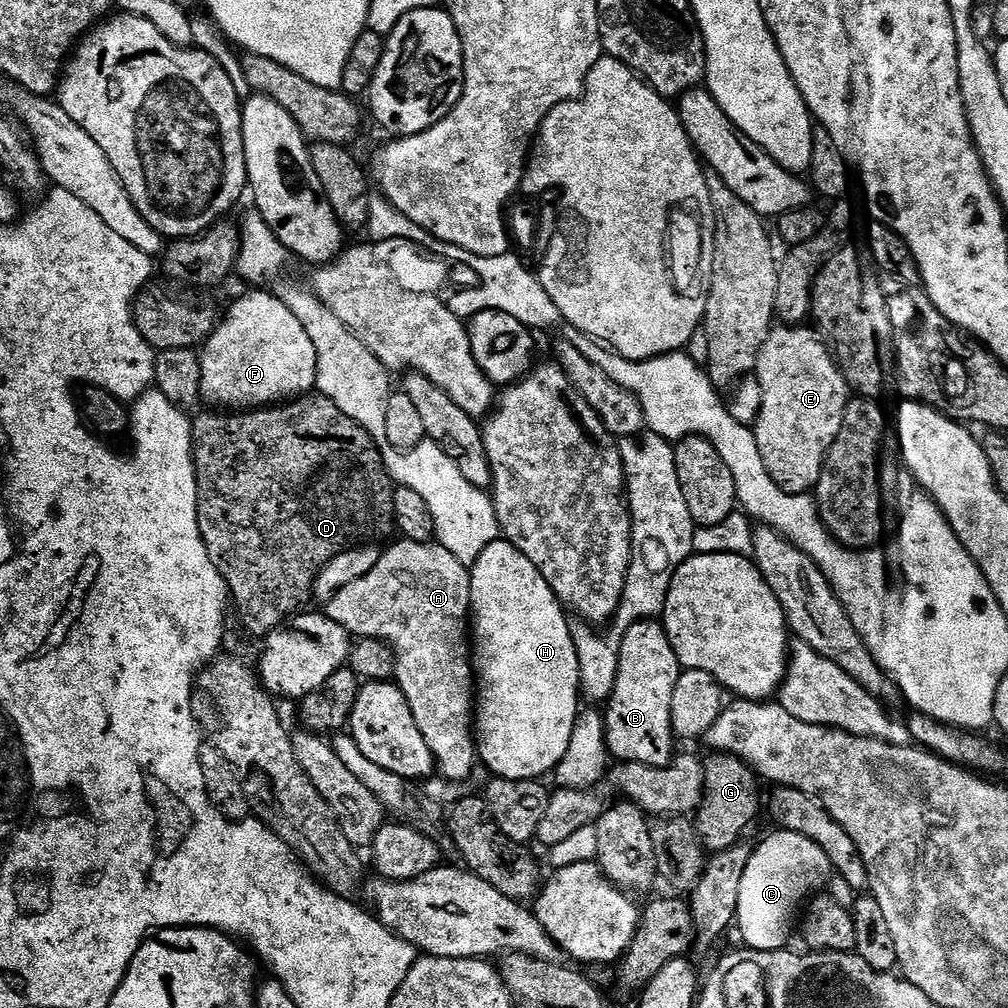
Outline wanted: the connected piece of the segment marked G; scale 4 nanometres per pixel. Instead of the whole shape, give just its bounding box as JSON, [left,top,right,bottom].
[694,751,761,854]

